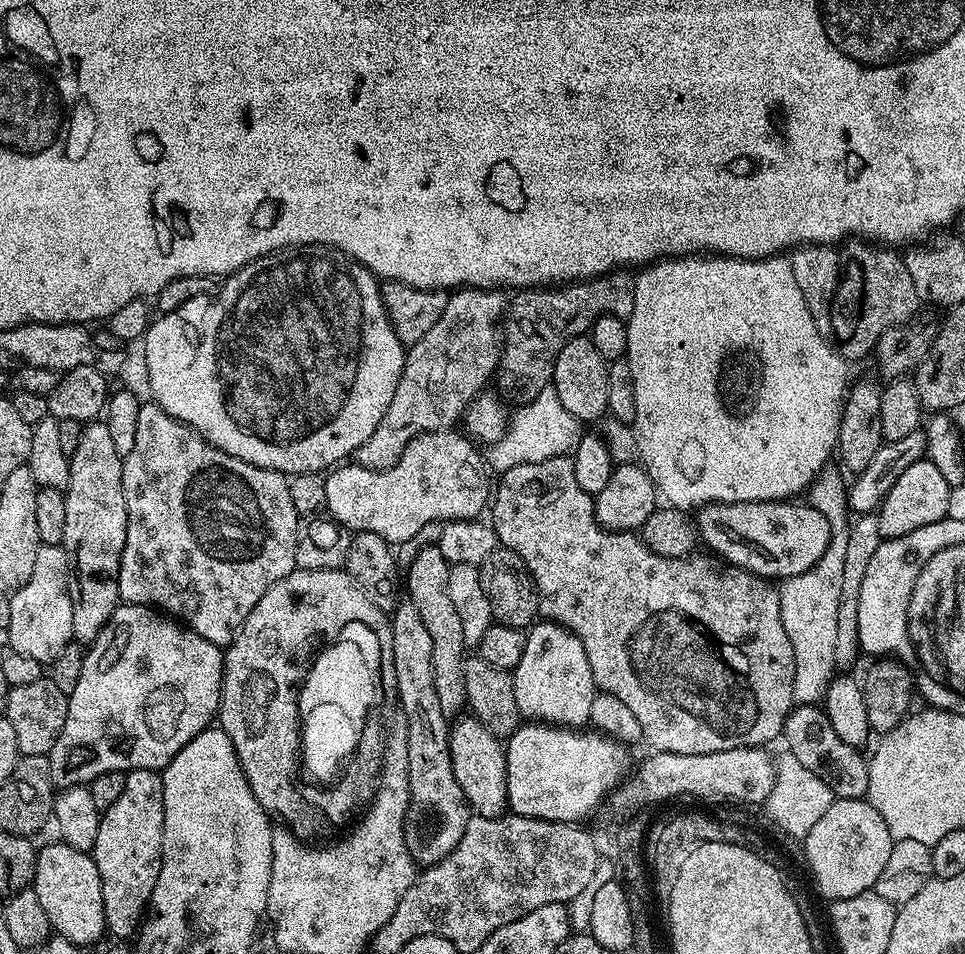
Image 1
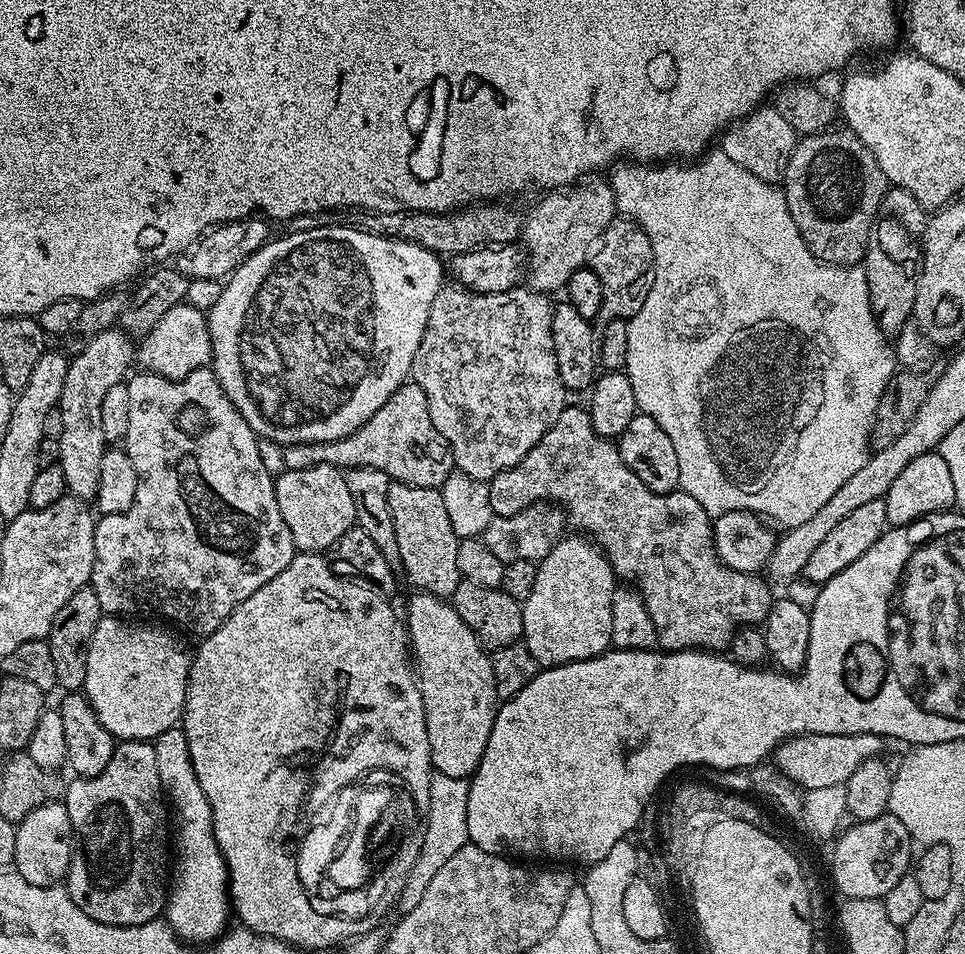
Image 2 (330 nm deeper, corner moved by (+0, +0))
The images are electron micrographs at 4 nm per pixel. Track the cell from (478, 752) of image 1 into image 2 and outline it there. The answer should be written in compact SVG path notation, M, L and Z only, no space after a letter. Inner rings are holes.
M417 591L408 600L406 631L410 641L410 652L414 657L414 668L418 673L420 693L424 699L426 734L430 738L430 758L435 771L450 774L450 778L468 780L476 772L482 754L486 754L486 742L490 742L490 730L494 726L498 697L491 655L478 642L478 638L458 618L447 599L429 592Z

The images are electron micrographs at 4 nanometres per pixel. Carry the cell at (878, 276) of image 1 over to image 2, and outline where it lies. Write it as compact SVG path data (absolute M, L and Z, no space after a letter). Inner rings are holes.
M821 130L812 136L797 139L794 154L790 154L790 162L784 171L782 191L790 210L790 218L794 218L794 226L798 226L808 249L826 264L856 266L863 261L878 206L890 185L874 154L866 150L866 146L853 132L828 131L832 130Z

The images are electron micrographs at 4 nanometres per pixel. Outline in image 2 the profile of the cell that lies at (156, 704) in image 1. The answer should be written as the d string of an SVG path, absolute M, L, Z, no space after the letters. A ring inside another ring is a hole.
M104 614L94 627L86 656L86 678L82 689L87 696L98 722L110 730L110 734L121 740L155 741L158 734L177 727L181 723L186 702L188 671L192 665L190 652L180 645L176 636L164 628L152 624L132 624L131 619Z

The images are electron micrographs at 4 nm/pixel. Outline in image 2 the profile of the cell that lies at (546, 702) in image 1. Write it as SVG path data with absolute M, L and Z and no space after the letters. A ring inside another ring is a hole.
M568 534L561 538L552 547L550 554L546 554L546 558L536 564L534 590L530 590L530 598L522 601L524 609L522 642L536 659L537 665L544 668L556 668L560 664L600 656L609 651L612 643L610 606L612 605L612 595L618 587L618 577L612 571L610 562L604 557L603 551L587 535L572 535L576 536Z

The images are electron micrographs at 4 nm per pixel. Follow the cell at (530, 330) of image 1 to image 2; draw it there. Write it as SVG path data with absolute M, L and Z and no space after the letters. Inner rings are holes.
M617 218L602 230L595 248L592 249L590 267L602 282L602 310L598 317L601 325L615 320L631 320L646 302L654 278L652 269L652 247L646 234L635 222L627 218Z

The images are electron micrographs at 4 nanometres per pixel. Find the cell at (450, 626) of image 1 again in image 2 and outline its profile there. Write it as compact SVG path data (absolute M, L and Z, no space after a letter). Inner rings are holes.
M393 482L388 501L390 518L394 518L394 535L398 537L398 554L403 575L405 572L412 579L413 589L429 592L441 598L451 598L462 579L458 570L458 546L461 537L456 536L454 526L450 526L450 518L446 514L446 502L442 502L440 489Z

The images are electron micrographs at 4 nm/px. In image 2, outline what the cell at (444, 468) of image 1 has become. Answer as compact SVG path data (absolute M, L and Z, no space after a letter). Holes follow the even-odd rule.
M406 382L390 398L370 422L358 426L354 434L343 440L330 442L306 442L305 444L289 444L284 448L284 466L287 470L306 470L306 466L334 466L341 470L368 466L374 470L382 470L397 484L422 486L423 488L441 489L448 475L454 471L452 451L438 434L434 422L430 418L430 410L426 406L426 394L422 394L422 386L414 382Z

